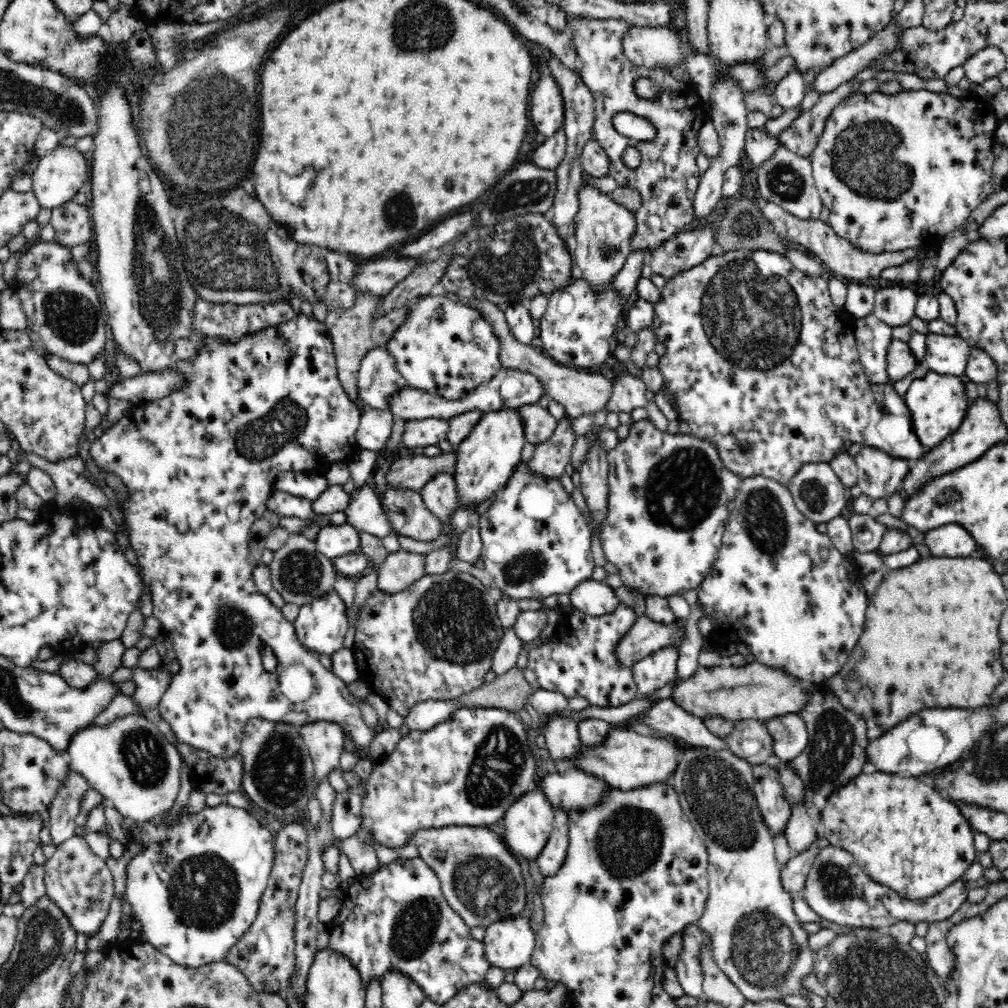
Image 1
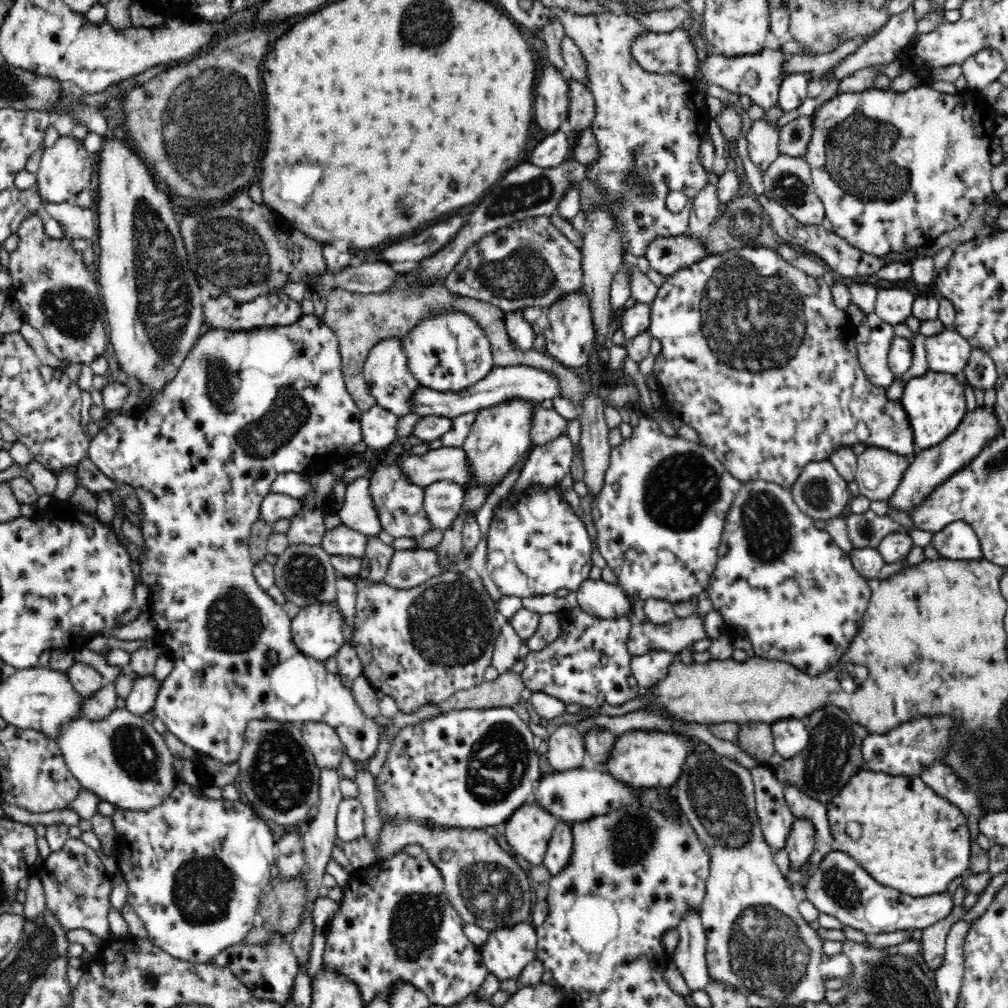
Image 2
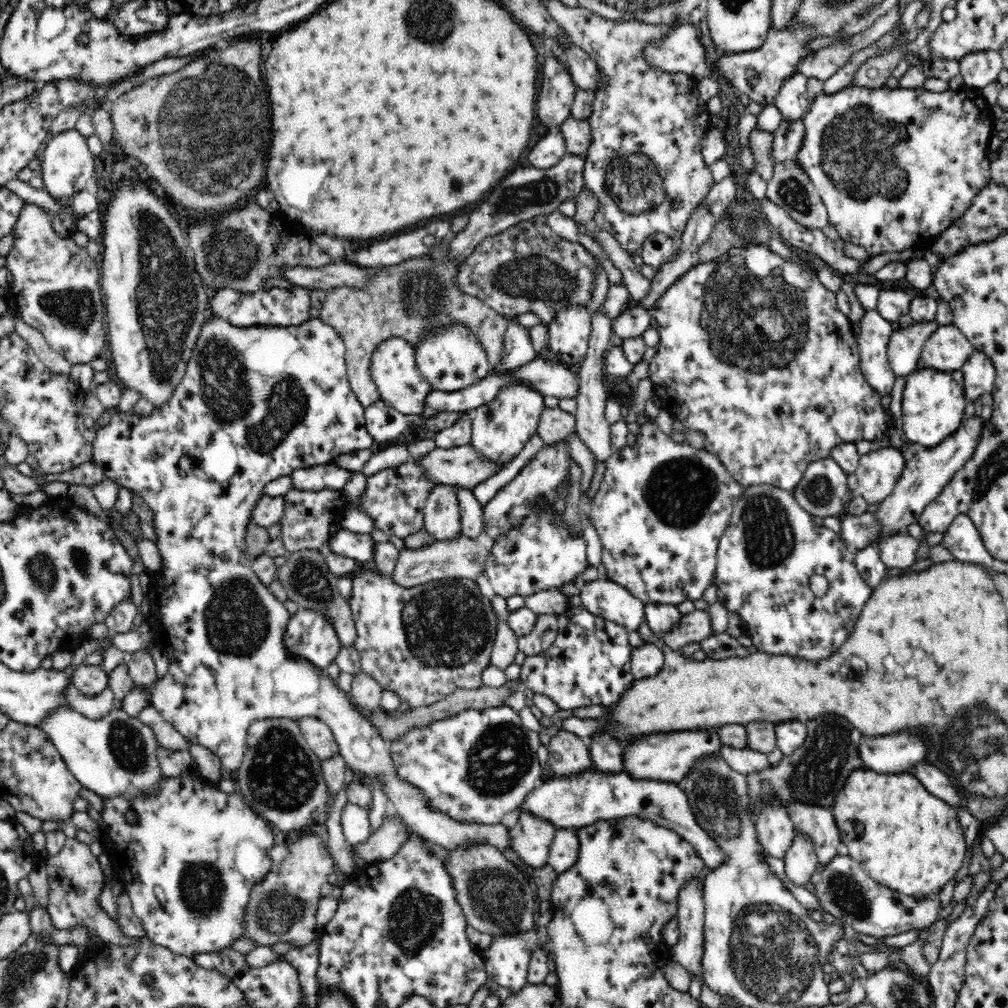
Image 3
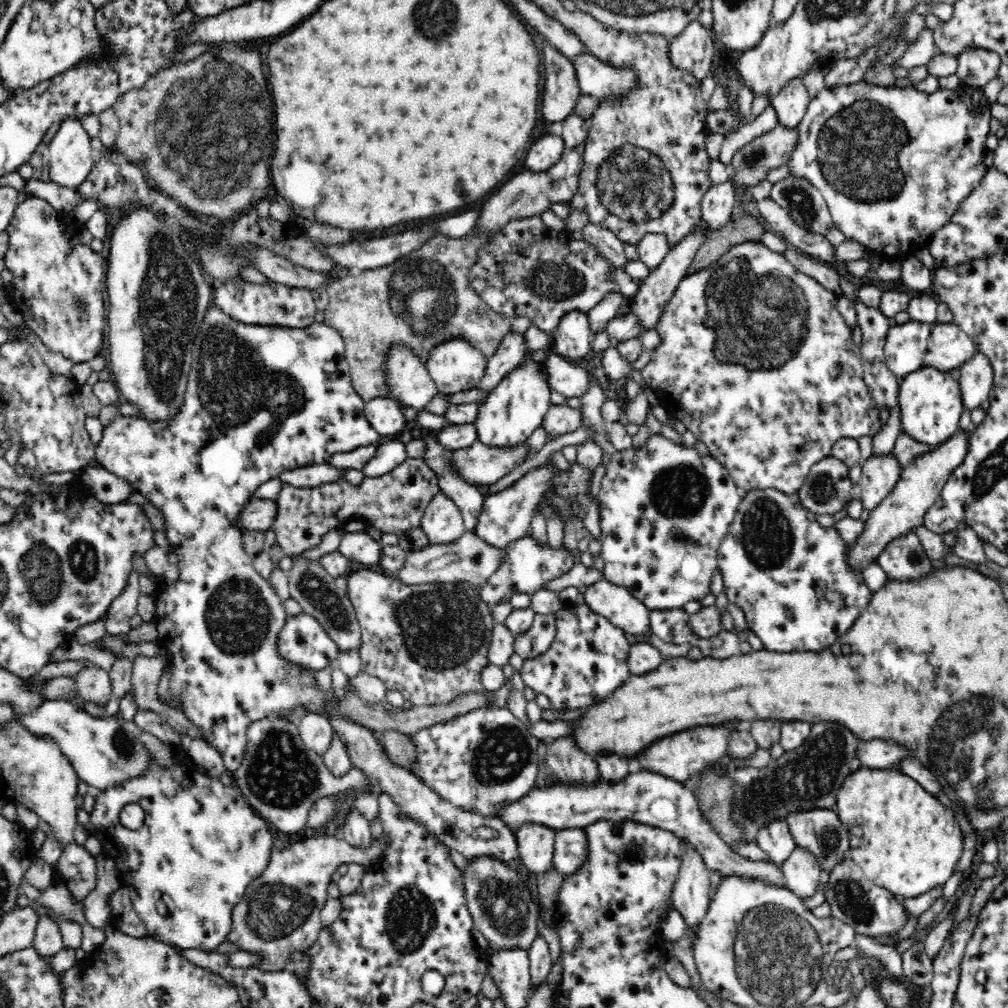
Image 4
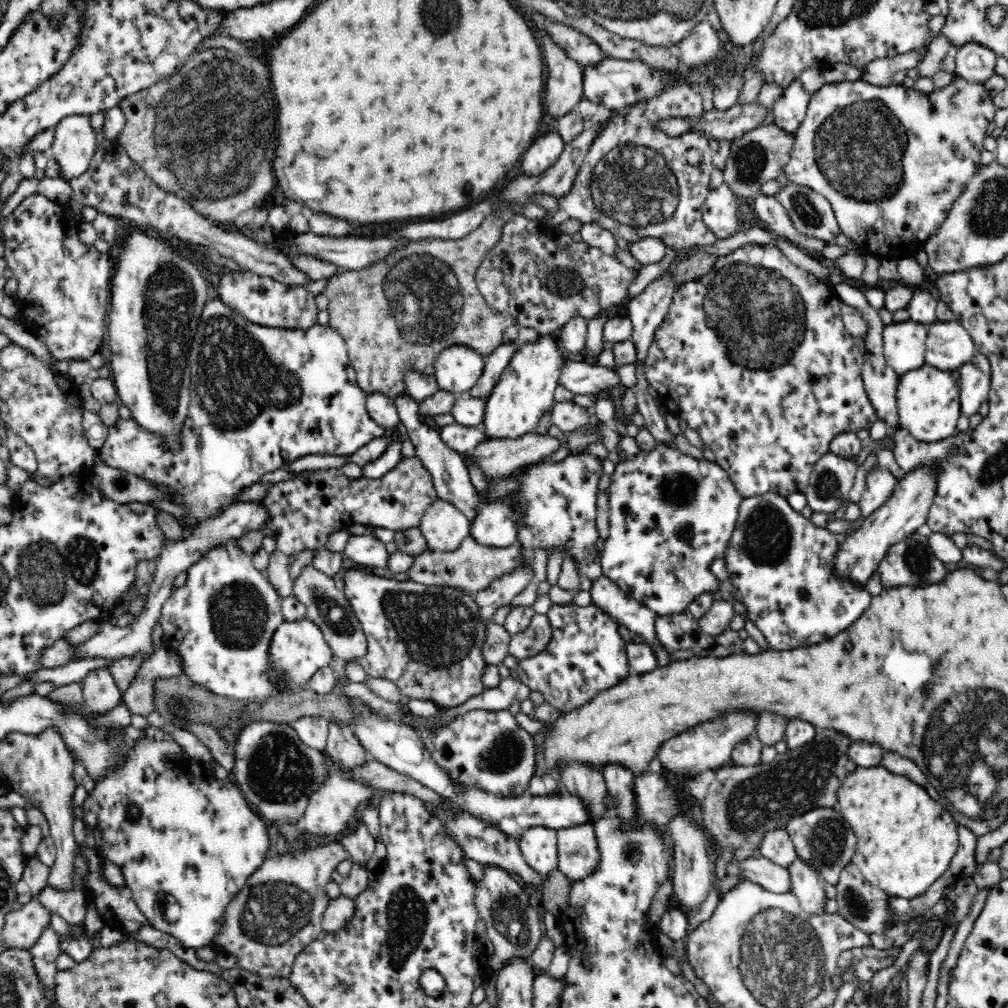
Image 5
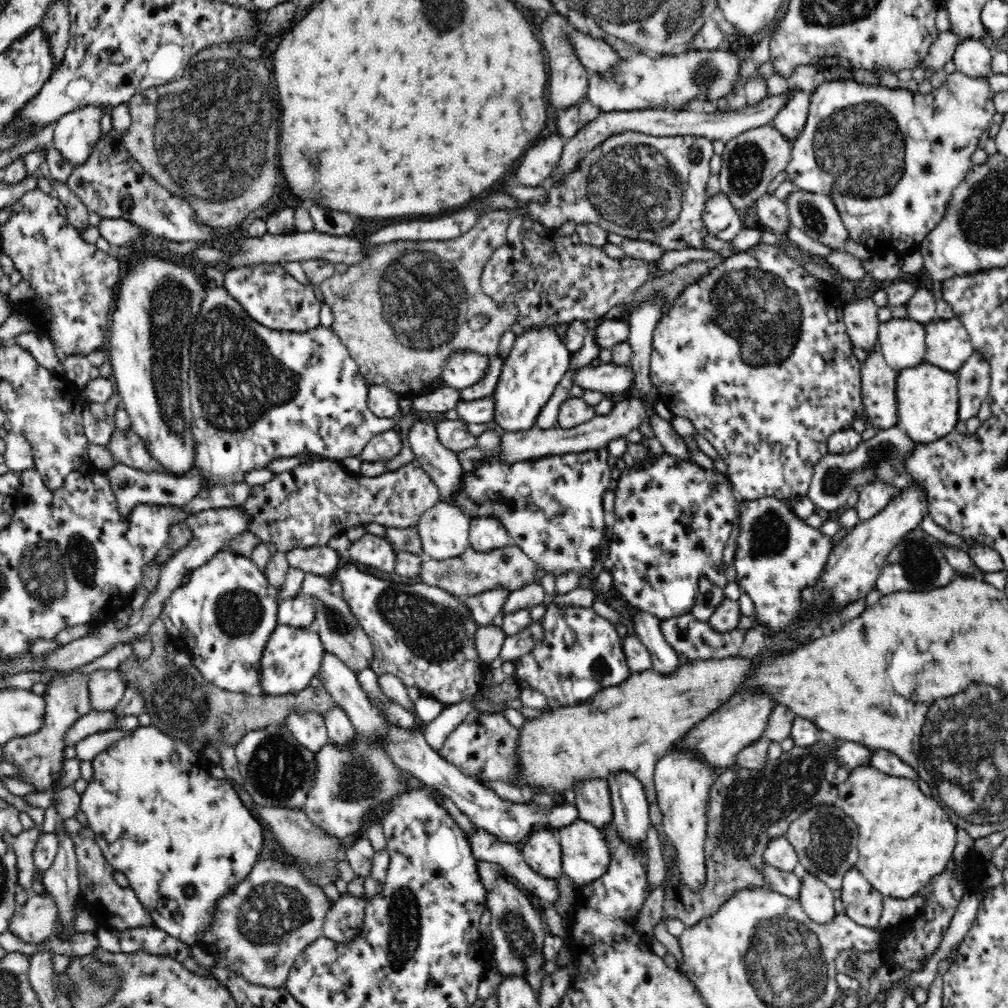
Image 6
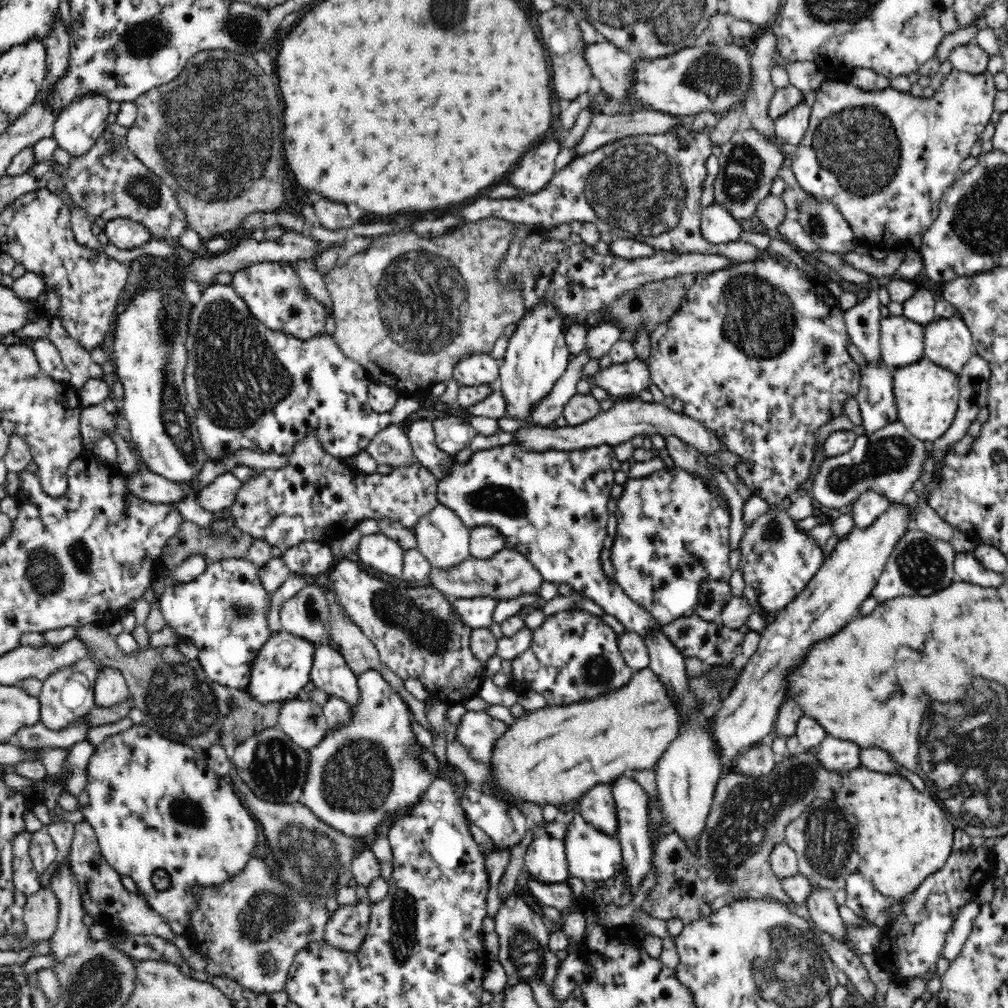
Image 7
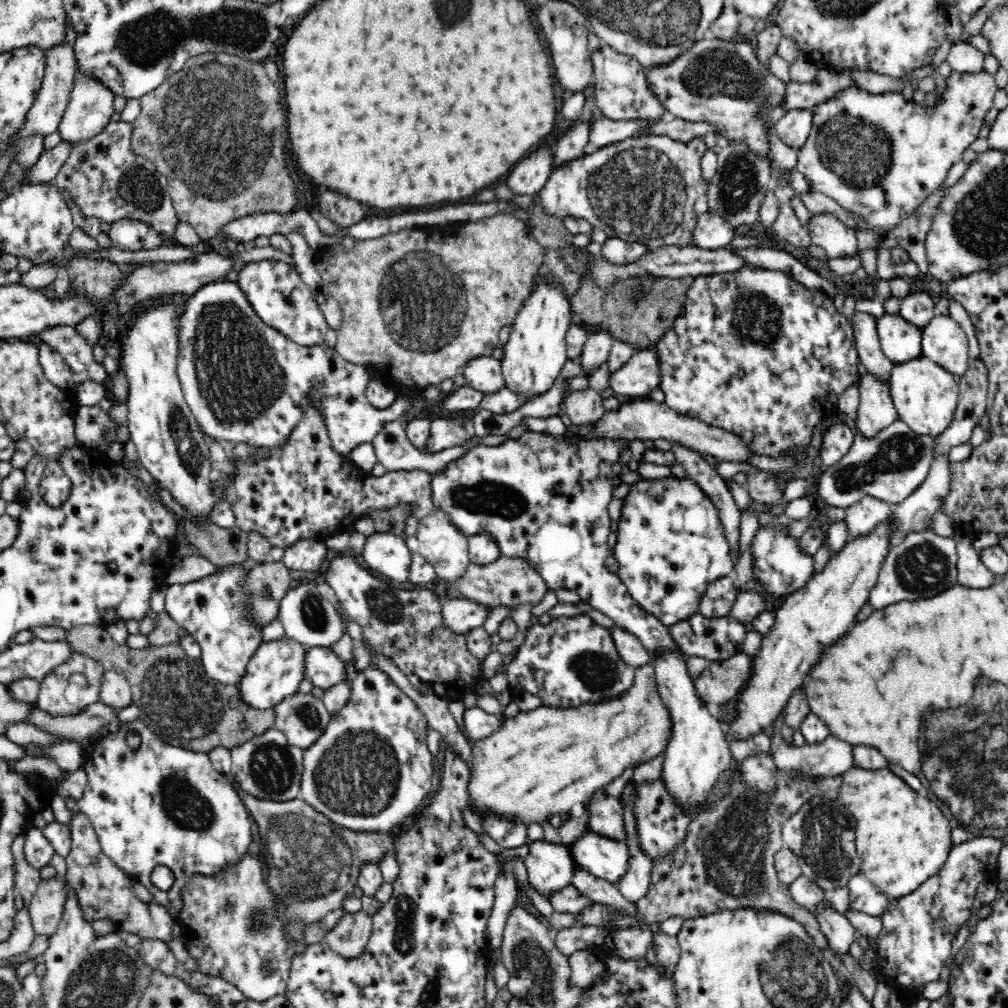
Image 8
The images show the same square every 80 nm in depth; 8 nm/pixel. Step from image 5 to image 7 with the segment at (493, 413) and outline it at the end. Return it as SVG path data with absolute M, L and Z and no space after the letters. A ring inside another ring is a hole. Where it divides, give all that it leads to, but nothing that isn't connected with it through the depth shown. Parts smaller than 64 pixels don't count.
M542 299L519 320L509 338L503 359L499 362L497 389L506 401L506 418L530 422L531 410L550 394L556 381L564 374L572 357L565 341L560 308L551 300Z

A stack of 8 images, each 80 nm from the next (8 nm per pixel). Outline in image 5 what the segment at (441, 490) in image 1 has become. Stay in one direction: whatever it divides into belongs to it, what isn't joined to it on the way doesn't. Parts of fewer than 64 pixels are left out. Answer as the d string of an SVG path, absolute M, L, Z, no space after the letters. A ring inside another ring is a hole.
M438 498L426 509L418 526L431 552L452 553L470 536L466 515L450 502Z

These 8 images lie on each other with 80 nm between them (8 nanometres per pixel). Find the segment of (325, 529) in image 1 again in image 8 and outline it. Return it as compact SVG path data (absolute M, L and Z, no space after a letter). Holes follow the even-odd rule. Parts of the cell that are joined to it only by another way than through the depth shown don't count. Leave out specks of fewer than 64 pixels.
M376 532L367 536L361 554L372 572L380 572L394 582L408 581L410 549L404 539L390 533Z

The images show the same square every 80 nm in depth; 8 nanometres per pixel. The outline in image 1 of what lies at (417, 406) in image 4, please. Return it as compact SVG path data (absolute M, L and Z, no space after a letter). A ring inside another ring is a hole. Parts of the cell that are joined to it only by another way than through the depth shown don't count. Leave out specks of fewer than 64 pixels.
M378 347L365 353L364 358L360 360L360 366L356 374L356 385L358 385L358 401L362 401L362 408L384 410L388 398L406 388L406 381L402 380L400 373L394 367L394 359L388 355L386 347Z

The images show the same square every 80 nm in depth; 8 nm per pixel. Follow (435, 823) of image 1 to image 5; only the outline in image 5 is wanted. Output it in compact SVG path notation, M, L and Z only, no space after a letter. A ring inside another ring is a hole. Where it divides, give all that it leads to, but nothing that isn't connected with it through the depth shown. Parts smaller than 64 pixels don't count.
M476 708L458 716L446 725L440 725L437 730L432 728L418 730L424 747L430 753L432 761L450 777L455 786L461 788L476 788L499 798L518 798L530 789L530 780L534 776L534 741L524 728L518 725L516 716L506 710L484 710Z

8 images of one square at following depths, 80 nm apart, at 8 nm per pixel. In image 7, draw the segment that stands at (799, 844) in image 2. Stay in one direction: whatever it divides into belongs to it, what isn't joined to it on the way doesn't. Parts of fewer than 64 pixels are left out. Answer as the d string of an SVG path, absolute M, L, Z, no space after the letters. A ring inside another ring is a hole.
M810 884L810 894L804 906L809 910L810 918L820 931L826 932L836 940L845 936L844 921L838 913L834 891L817 884Z

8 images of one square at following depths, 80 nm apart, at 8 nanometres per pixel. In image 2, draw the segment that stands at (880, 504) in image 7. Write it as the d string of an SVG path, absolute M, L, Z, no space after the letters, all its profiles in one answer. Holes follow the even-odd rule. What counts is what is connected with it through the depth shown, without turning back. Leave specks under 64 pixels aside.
M868 446L857 459L855 482L859 494L871 501L890 500L910 464L904 456Z

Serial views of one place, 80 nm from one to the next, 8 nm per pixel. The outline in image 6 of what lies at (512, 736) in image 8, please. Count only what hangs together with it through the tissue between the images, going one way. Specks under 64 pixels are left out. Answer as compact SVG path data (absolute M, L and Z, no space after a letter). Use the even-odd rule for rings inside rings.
M737 655L722 659L686 660L671 674L662 674L654 670L632 673L625 682L622 682L622 685L603 689L588 702L578 706L558 707L554 712L544 714L542 718L528 720L528 724L520 729L520 758L524 766L522 782L528 780L528 786L532 788L546 790L546 786L550 786L554 788L554 792L564 792L570 790L574 782L585 781L586 778L607 778L611 773L621 773L624 770L632 773L643 785L648 800L650 826L658 835L665 875L660 885L652 889L638 913L634 926L642 936L653 938L656 926L665 921L663 904L670 880L676 873L676 850L662 826L662 813L658 806L658 793L653 779L656 763L674 742L682 740L694 726L718 712L722 702L726 703L726 698L730 698L730 690L734 690L734 682L742 682L742 670L746 670L746 662L750 660L754 662L756 658L748 659Z

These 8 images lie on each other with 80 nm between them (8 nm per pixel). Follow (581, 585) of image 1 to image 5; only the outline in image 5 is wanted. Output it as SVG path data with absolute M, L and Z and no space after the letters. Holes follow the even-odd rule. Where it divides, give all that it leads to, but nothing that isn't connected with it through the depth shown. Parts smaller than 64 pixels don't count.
M604 575L592 583L589 593L591 604L612 617L618 626L625 626L654 649L658 655L659 667L671 664L671 656L660 647L661 642L656 634L655 612L627 596L615 582Z

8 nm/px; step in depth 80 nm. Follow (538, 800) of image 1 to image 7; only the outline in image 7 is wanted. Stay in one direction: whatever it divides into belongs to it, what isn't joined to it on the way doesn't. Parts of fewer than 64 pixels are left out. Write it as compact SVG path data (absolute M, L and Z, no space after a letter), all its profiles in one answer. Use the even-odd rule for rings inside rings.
M542 832L530 841L524 859L526 872L543 884L564 883L569 878L563 839Z

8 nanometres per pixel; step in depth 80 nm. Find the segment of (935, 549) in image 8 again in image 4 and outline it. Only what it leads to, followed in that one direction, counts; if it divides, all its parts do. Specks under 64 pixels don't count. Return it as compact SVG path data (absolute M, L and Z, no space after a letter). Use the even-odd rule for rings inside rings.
M916 533L894 538L878 556L879 566L885 570L888 580L906 581L908 578L921 578L932 572L930 558L924 553L922 543Z

